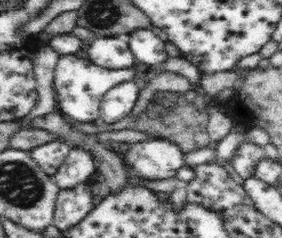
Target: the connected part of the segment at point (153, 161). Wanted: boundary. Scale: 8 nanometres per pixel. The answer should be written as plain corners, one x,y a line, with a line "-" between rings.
152,137
130,143
124,163
132,175
155,181
176,177
178,169
186,165
184,155
178,144

